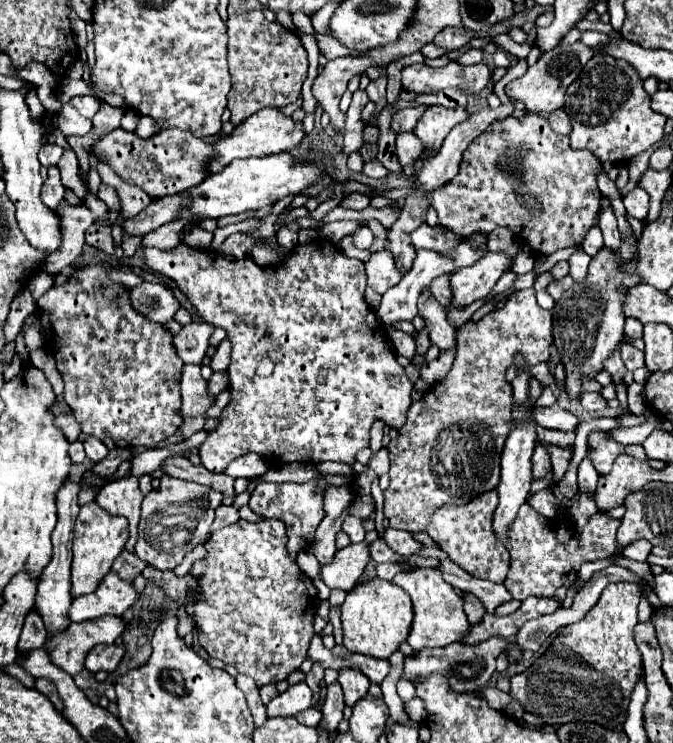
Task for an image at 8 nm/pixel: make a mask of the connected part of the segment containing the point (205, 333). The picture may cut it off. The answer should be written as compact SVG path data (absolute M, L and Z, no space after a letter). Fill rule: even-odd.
M199 319L191 321L173 337L173 345L177 347L179 357L191 365L201 365L201 361L209 349L209 339L215 331L213 325L209 325L209 323L199 325L199 323L203 323L203 321L199 321Z

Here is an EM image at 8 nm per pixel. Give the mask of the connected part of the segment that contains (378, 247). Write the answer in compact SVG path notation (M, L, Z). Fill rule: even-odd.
M375 219L370 220L367 223L367 225L375 235L375 243L373 244L373 247L371 247L369 251L371 253L374 253L383 250L385 240L387 237L387 230L383 227L383 225L379 221Z

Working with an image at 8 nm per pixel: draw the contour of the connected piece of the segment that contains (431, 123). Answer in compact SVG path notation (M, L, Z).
M441 105L429 107L415 127L415 135L423 141L427 157L433 159L433 155L441 149L441 143L447 137L447 133L465 119L469 119L469 111L465 107L455 109L447 109Z

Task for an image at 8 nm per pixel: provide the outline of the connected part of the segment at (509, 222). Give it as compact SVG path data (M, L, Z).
M525 113L521 119L507 117L503 121L495 121L465 149L459 173L449 183L443 183L433 191L421 191L421 187L417 187L417 193L429 199L437 211L439 223L457 235L471 235L475 231L491 233L495 227L505 225L525 239L525 229L529 229L527 241L531 247L537 253L541 251L541 255L551 255L557 249L581 243L585 233L595 225L601 199L597 171L603 171L603 165L591 151L571 149L569 137L557 135L543 115Z

